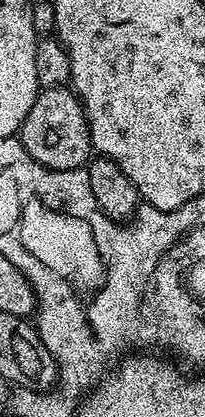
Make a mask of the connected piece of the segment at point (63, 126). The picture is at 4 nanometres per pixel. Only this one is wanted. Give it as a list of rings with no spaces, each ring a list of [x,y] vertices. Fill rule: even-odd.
[[[69,86],[41,90],[19,131],[23,148],[36,162],[52,170],[80,170],[90,161],[89,125],[80,98]]]

